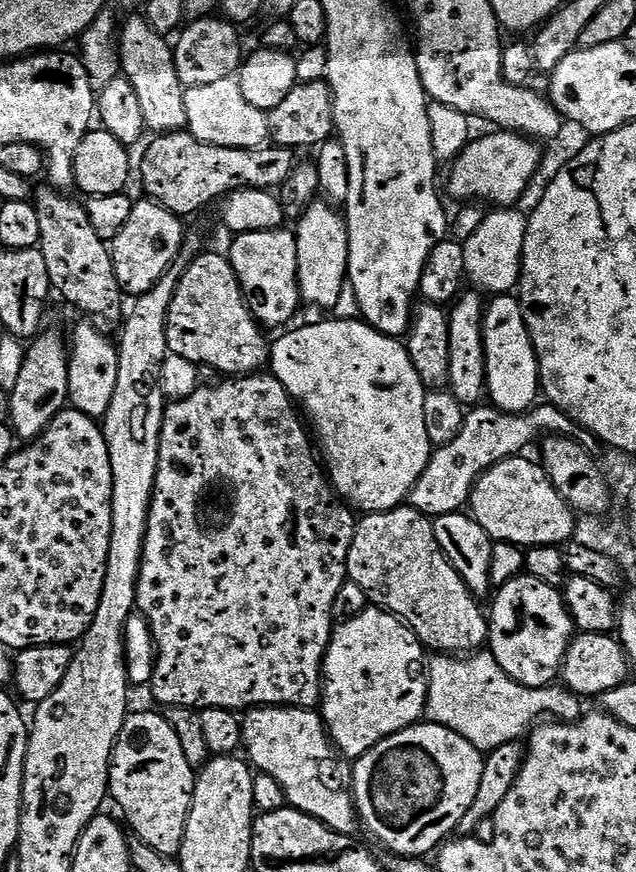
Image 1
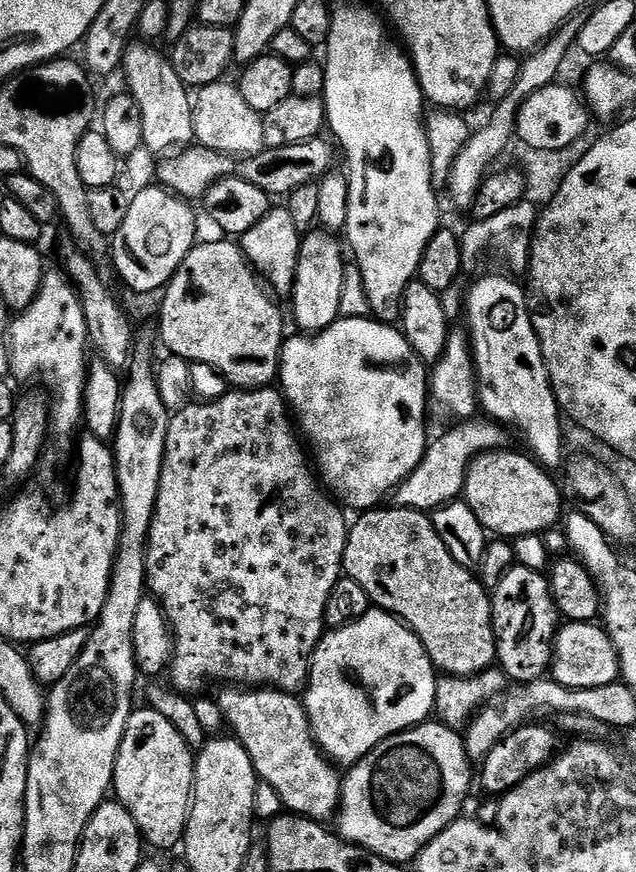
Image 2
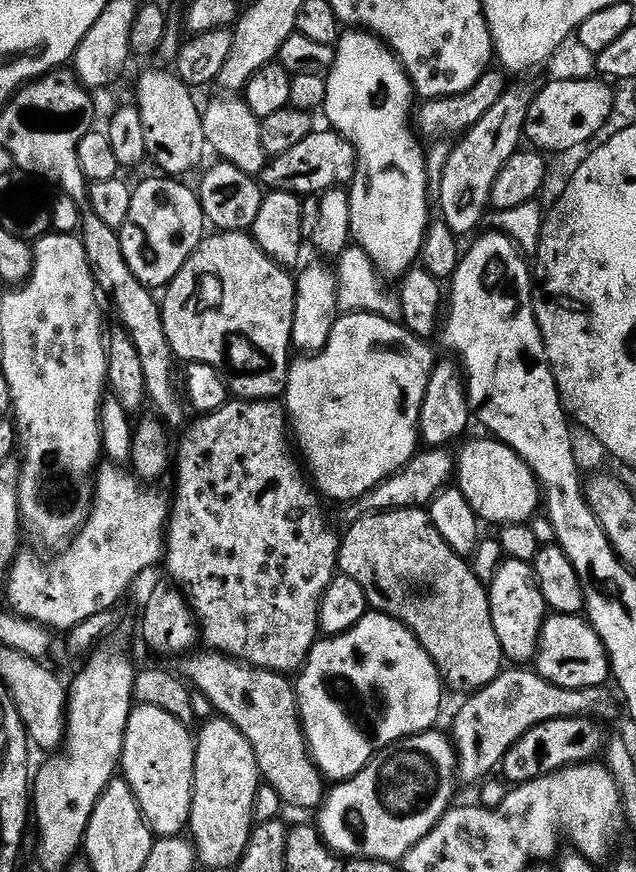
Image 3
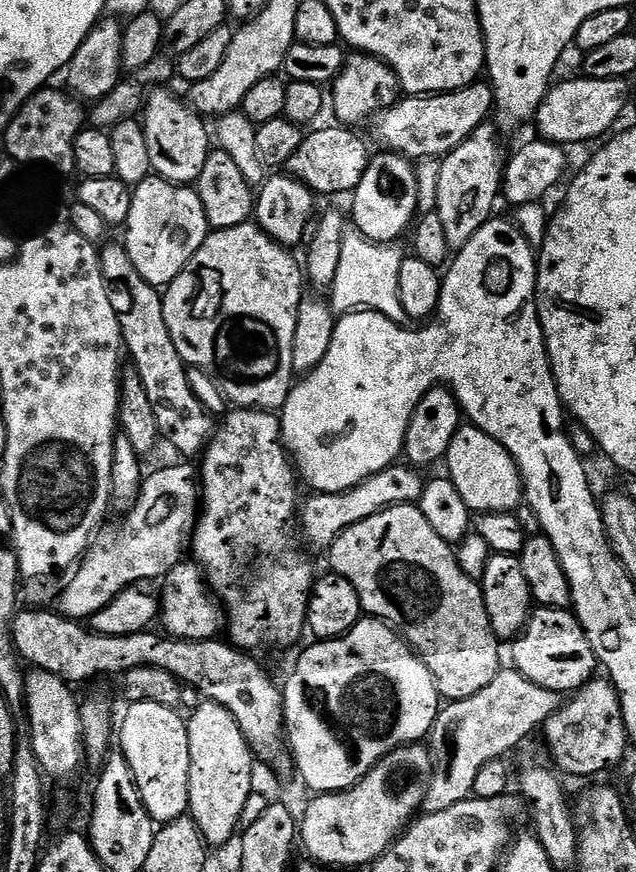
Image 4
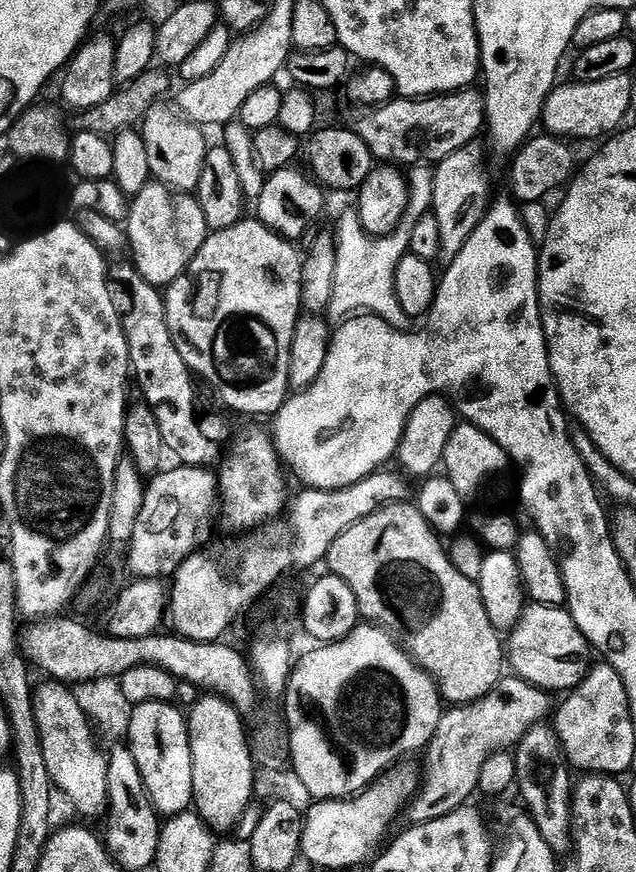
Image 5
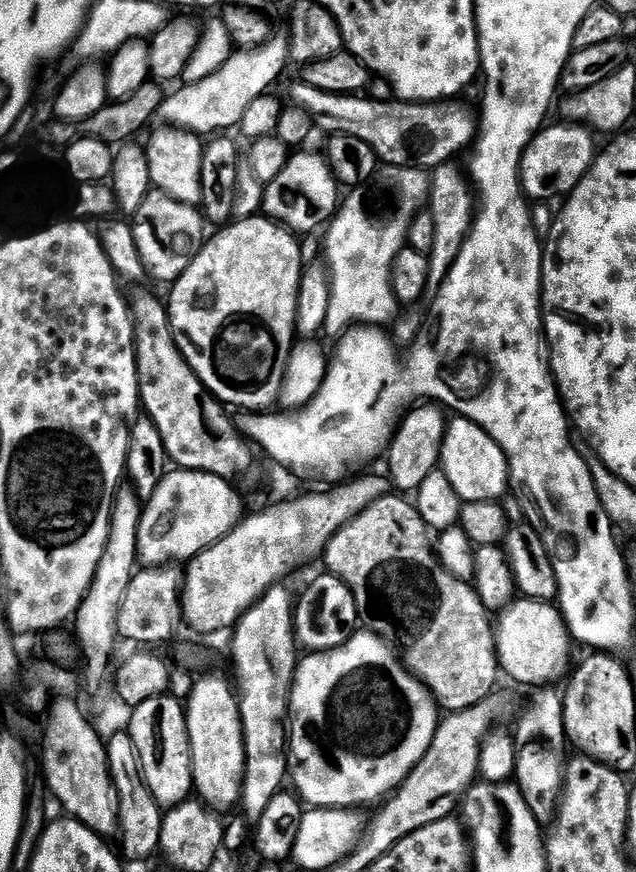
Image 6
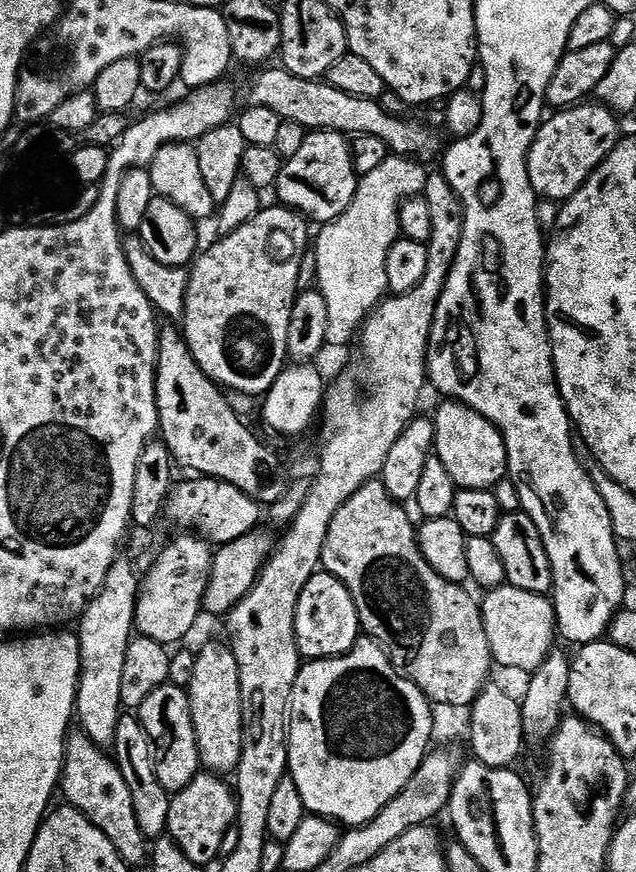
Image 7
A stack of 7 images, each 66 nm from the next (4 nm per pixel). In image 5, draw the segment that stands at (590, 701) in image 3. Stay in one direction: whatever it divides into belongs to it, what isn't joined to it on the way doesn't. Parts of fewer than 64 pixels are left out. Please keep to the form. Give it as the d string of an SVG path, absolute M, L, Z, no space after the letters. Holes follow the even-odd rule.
M512 674L501 679L495 690L487 692L473 704L449 707L441 715L436 733L432 735L423 757L424 781L412 805L411 800L407 805L407 823L412 826L425 824L450 814L456 808L465 807L471 801L468 799L477 795L480 771L486 758L496 751L519 744L533 725L547 717L544 715L548 712L548 699L549 695L545 691Z

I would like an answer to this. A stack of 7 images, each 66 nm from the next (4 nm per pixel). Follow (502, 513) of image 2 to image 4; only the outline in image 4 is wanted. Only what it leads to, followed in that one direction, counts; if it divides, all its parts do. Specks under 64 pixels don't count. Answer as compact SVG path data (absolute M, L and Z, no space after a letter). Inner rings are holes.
M460 427L454 434L454 442L450 442L450 450L446 457L448 464L447 479L462 494L462 502L466 502L469 513L483 514L486 512L515 512L522 504L522 477L516 460L500 445L494 437L484 432L483 427Z

